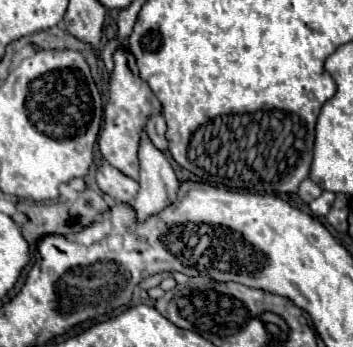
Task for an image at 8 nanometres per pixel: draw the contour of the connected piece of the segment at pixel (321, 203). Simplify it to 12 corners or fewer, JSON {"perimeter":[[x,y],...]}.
{"perimeter":[[332,192],[310,202],[312,214],[326,216],[334,204]]}

